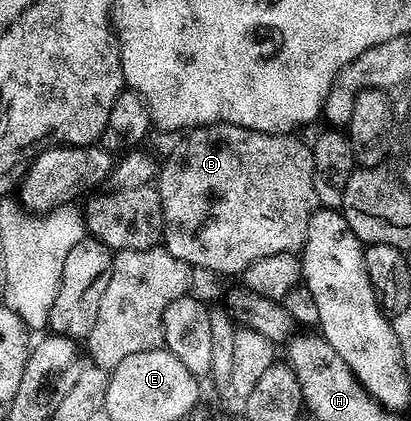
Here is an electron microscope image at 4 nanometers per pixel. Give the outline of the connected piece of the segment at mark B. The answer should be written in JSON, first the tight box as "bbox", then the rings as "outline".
{"bbox":[158,122,318,275],"outline":[[[214,122],[210,126],[197,126],[195,130],[187,131],[184,138],[168,154],[165,162],[158,166],[158,189],[162,200],[162,216],[164,217],[163,249],[170,252],[170,256],[178,256],[187,266],[200,270],[213,270],[216,274],[243,275],[244,269],[254,260],[262,260],[262,256],[274,256],[278,252],[296,254],[303,251],[306,240],[306,228],[310,216],[318,209],[316,193],[314,192],[314,156],[311,145],[303,142],[300,136],[290,134],[263,134],[257,130],[247,130],[229,122]]]}

